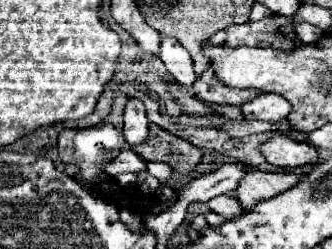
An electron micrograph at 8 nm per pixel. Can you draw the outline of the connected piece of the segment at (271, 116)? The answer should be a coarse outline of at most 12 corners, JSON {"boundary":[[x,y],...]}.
{"boundary":[[269,92],[243,104],[247,120],[279,124],[293,108],[283,96]]}

